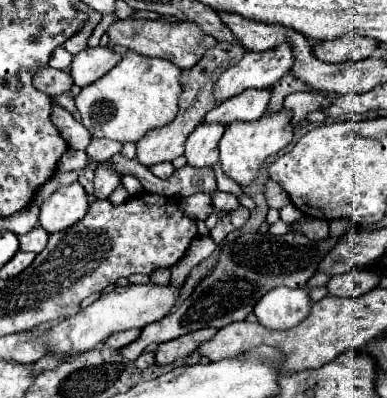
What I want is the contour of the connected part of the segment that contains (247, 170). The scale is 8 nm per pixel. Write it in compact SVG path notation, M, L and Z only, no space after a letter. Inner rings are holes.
M280 110L274 114L264 114L254 122L234 122L226 126L226 132L220 140L220 164L222 170L240 186L250 184L258 176L258 168L270 156L282 150L292 140L292 114Z

